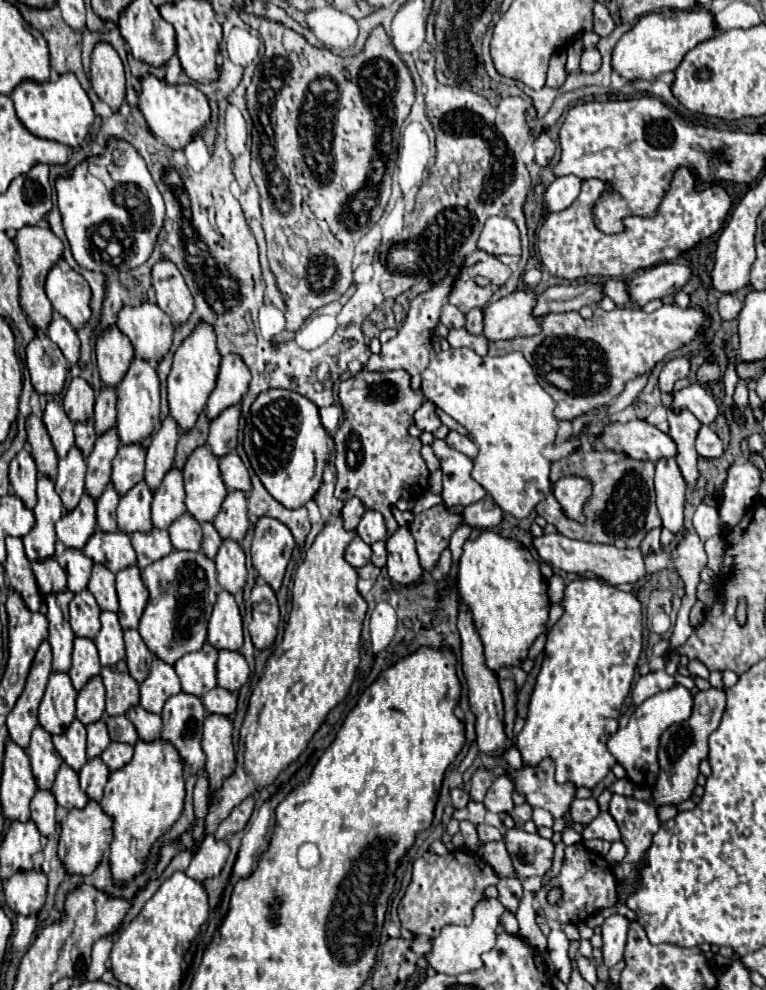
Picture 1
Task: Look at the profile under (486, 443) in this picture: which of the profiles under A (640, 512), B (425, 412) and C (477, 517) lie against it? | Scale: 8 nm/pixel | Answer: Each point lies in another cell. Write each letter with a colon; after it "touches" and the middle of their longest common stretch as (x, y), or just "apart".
A: touches (543, 500)
B: touches (431, 403)
C: touches (495, 502)

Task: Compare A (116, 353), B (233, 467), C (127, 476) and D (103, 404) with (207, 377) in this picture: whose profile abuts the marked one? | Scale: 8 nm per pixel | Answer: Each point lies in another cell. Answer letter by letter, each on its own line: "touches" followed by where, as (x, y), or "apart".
A: apart
B: apart
C: apart
D: apart

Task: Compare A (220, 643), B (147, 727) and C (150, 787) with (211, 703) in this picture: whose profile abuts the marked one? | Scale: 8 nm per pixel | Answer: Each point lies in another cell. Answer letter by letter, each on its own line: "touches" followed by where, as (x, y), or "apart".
A: apart
B: apart
C: apart

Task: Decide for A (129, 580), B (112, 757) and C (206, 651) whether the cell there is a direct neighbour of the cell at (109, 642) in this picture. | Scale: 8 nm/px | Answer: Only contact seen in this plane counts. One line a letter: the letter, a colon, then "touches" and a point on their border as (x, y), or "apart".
A: touches (119, 622)
B: apart
C: apart

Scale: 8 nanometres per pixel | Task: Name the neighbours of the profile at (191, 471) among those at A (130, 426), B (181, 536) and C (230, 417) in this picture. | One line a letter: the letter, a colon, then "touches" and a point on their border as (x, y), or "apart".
A: apart
B: touches (193, 518)
C: touches (211, 452)

